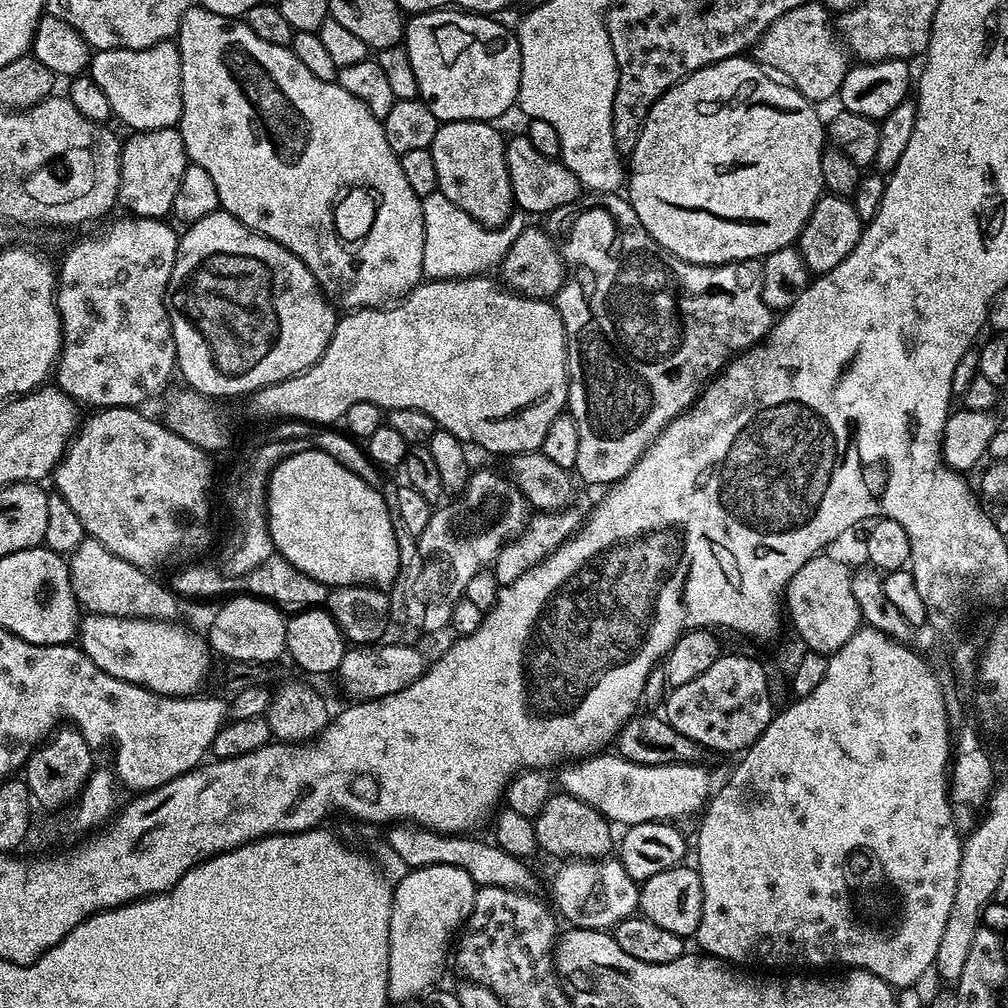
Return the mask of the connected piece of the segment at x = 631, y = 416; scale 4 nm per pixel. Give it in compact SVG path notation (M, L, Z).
M602 194L594 202L582 210L578 206L568 205L565 208L555 208L547 213L547 227L557 237L560 237L559 250L565 265L575 271L569 273L563 288L556 293L554 303L562 318L564 333L567 334L568 356L568 403L566 410L578 422L578 462L574 469L575 475L580 476L588 484L604 484L611 486L621 480L642 458L642 454L656 441L656 436L676 416L682 415L692 407L694 401L700 397L708 382L716 377L718 372L728 365L734 356L741 355L756 344L759 344L774 323L774 310L766 306L762 298L762 278L764 265L760 260L738 260L734 264L691 264L666 250L651 236L638 222L638 214L634 214L632 205L620 194Z

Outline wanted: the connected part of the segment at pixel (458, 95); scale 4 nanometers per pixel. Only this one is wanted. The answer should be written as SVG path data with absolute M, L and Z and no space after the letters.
M441 8L435 12L417 12L407 17L404 26L404 39L402 46L410 58L410 67L414 70L414 78L418 78L418 97L423 100L424 105L434 114L434 118L441 122L445 120L486 120L489 122L499 121L499 116L503 112L508 112L518 101L518 90L520 89L520 79L522 78L522 58L520 57L520 47L515 31L504 24L499 24L499 19L488 14L477 14L475 12L465 12L463 10L453 10Z

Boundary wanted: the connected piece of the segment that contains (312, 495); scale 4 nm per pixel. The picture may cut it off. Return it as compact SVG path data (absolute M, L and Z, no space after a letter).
M311 446L304 453L294 454L292 457L286 458L267 475L266 487L266 515L269 538L275 551L286 562L290 562L290 566L294 566L302 574L306 574L310 578L314 578L318 582L328 585L329 589L345 588L346 586L354 586L355 584L367 584L369 586L388 586L392 579L400 572L400 544L396 541L397 525L394 523L394 512L384 501L384 496L379 492L380 488L375 484L368 484L358 477L351 470L346 470L345 466L339 465L334 458L321 451L316 446Z

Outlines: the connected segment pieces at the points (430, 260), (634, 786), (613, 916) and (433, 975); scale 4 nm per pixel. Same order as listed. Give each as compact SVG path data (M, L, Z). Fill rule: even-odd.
M439 190L423 197L420 205L424 219L422 266L424 276L430 280L465 280L468 276L491 273L504 259L510 246L514 246L514 238L518 238L526 226L523 215L513 214L502 227L488 228L470 218L466 210L458 210L458 206L454 206L454 202L450 202L450 198Z
M597 754L586 756L579 760L565 763L559 769L560 784L565 793L598 810L613 825L631 826L642 822L680 822L683 816L695 817L703 813L707 803L714 795L712 776L704 769L703 763L699 764L667 764L666 766L646 766L638 762L630 762L618 754Z
M568 858L557 864L560 865L552 876L551 903L561 917L569 920L571 927L611 930L639 909L640 884L630 878L618 858Z
M426 866L405 871L403 874L405 876L394 884L390 914L388 999L392 1002L407 1002L423 997L433 987L431 984L444 972L444 959L447 956L449 959L450 949L458 933L472 916L478 891L478 886L472 881L470 874L458 866Z

